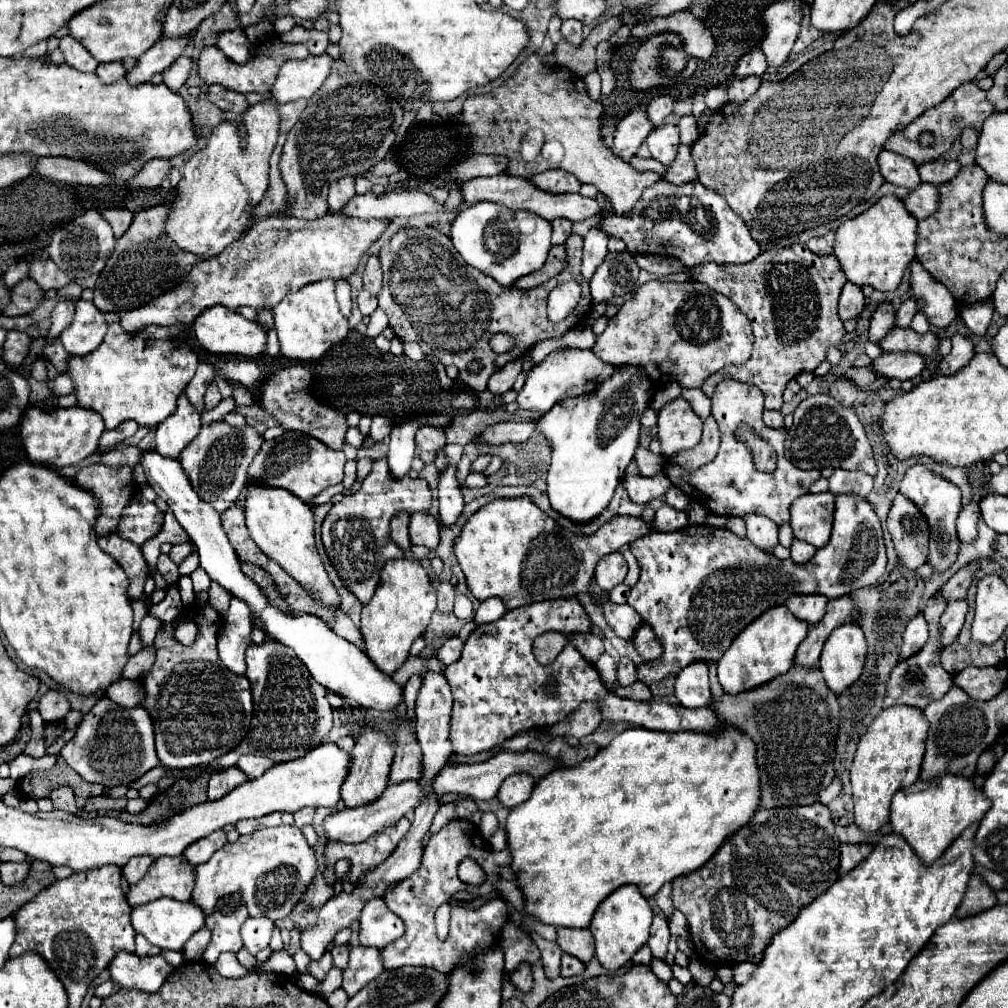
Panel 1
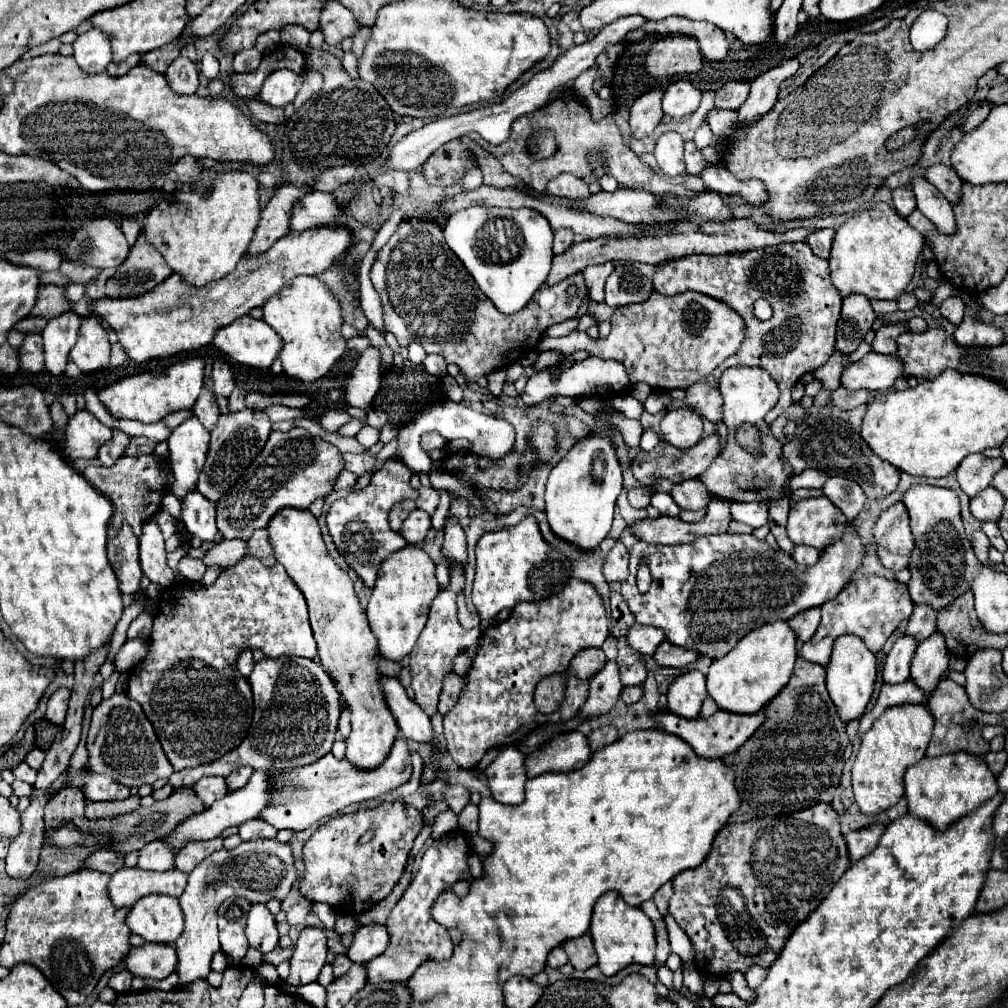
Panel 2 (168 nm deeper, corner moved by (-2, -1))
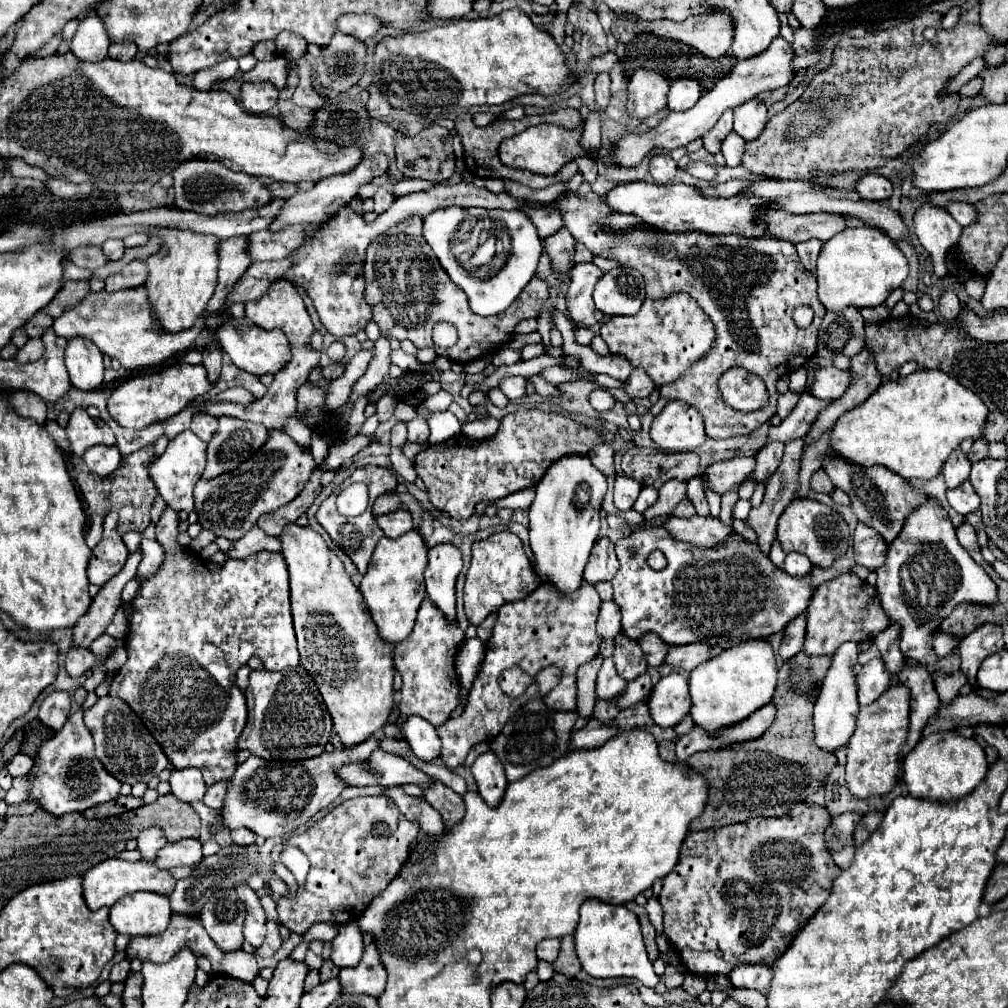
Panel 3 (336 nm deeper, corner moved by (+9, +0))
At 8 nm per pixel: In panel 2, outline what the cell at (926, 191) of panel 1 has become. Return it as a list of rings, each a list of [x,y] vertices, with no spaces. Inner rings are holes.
[[[895,188],[893,190],[893,202],[895,202],[895,210],[903,216],[903,218],[907,218],[913,210],[915,210],[915,196],[913,196],[913,192],[909,190],[909,188]]]

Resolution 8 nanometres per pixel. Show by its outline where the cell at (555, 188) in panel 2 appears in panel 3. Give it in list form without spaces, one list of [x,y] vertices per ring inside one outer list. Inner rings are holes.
[[[566,193],[556,199],[556,205],[560,207],[564,227],[576,241],[584,243],[594,255],[612,251],[612,255],[602,257],[616,259],[642,273],[646,297],[664,299],[672,293],[688,293],[716,325],[716,343],[712,351],[708,351],[706,359],[694,363],[680,379],[660,387],[660,399],[650,409],[654,415],[670,401],[686,401],[702,413],[706,435],[712,439],[750,433],[776,415],[776,381],[800,369],[816,355],[816,337],[826,313],[816,293],[816,275],[802,267],[792,243],[780,239],[748,239],[740,235],[706,237],[696,231],[690,235],[666,235],[654,229],[636,229],[634,225],[638,225],[640,219],[608,211],[608,205],[596,193],[588,197]],[[800,305],[808,305],[814,311],[814,321],[804,329],[792,319],[794,309]],[[736,365],[764,379],[770,399],[760,411],[738,413],[720,399],[716,381],[726,369]]]

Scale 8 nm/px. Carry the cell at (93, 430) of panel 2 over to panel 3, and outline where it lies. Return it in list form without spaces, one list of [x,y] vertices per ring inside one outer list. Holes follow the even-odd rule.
[[[76,409],[70,415],[68,427],[66,427],[68,439],[70,439],[70,449],[74,455],[82,457],[84,451],[92,445],[114,445],[114,433],[108,427],[106,421],[102,419],[92,419],[84,409]]]

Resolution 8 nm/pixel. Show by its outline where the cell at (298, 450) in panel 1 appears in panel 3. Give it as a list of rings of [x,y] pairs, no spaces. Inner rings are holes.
[[[272,431],[264,447],[260,447],[250,459],[246,459],[234,471],[228,471],[210,481],[198,481],[194,487],[194,503],[198,521],[204,529],[210,529],[218,537],[240,539],[258,521],[260,515],[272,513],[300,495],[308,483],[316,461],[310,447],[298,445],[282,431]]]

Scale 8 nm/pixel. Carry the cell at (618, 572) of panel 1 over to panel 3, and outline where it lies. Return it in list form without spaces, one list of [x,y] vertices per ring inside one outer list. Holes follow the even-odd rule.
[[[602,537],[596,541],[596,545],[592,549],[590,561],[584,571],[584,579],[588,579],[588,583],[610,581],[616,575],[618,567],[620,567],[620,563],[614,553],[614,543],[608,537]]]

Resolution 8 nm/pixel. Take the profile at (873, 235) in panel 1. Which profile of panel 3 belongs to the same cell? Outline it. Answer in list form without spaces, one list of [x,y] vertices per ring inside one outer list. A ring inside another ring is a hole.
[[[860,225],[856,229],[846,227],[840,235],[834,235],[822,245],[818,267],[818,297],[826,309],[840,311],[844,307],[876,307],[898,289],[908,277],[908,261],[898,249],[896,241],[884,231],[872,225]]]

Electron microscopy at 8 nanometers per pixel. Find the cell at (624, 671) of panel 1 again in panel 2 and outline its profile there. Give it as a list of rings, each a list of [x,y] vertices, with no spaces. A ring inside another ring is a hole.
[[[625,638],[619,640],[617,664],[619,664],[619,674],[621,674],[623,686],[639,686],[639,684],[645,682],[645,678],[647,678],[645,662],[643,662],[641,654],[635,652],[635,650],[627,644]]]

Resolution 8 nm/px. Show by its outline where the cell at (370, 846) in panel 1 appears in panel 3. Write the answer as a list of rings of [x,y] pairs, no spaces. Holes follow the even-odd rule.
[[[372,795],[350,799],[332,809],[324,819],[316,821],[308,831],[290,835],[272,851],[276,875],[286,885],[296,887],[296,891],[290,891],[290,899],[278,901],[280,923],[290,931],[302,933],[318,921],[340,925],[358,921],[370,901],[378,897],[404,867],[410,855],[410,845],[416,841],[418,833],[418,823],[408,821],[390,797]],[[286,845],[298,847],[310,859],[310,871],[302,885],[296,883],[292,871],[278,859]]]

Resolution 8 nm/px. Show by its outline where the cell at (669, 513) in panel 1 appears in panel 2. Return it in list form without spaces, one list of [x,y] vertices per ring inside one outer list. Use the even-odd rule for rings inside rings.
[[[655,492],[655,494],[651,496],[651,504],[653,504],[661,514],[667,514],[667,516],[679,516],[679,510],[681,510],[669,494],[657,494],[657,492]]]

